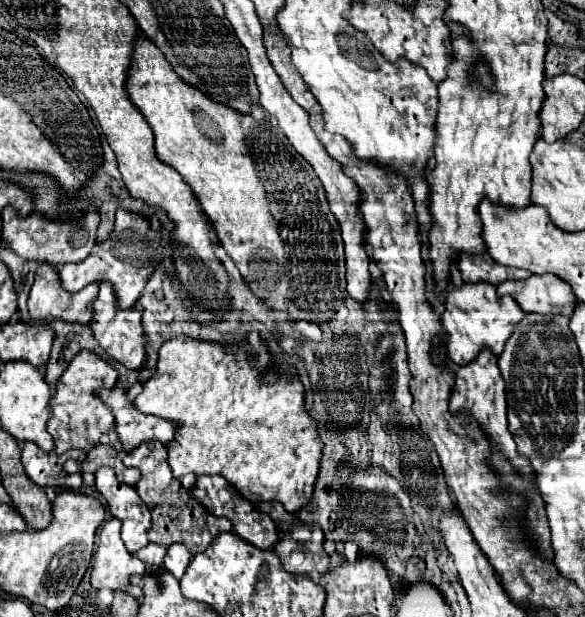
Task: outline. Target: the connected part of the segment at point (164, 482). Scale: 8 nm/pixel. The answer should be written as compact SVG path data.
M147 441L139 445L137 449L125 453L123 465L137 467L141 471L141 479L137 481L135 489L139 497L147 503L153 523L147 533L149 541L169 547L173 543L187 545L189 553L201 553L209 547L209 543L221 533L221 521L213 513L209 513L197 499L191 497L191 493L181 493L179 489L173 489L175 477L171 475L171 469L167 465L167 449L159 441Z

